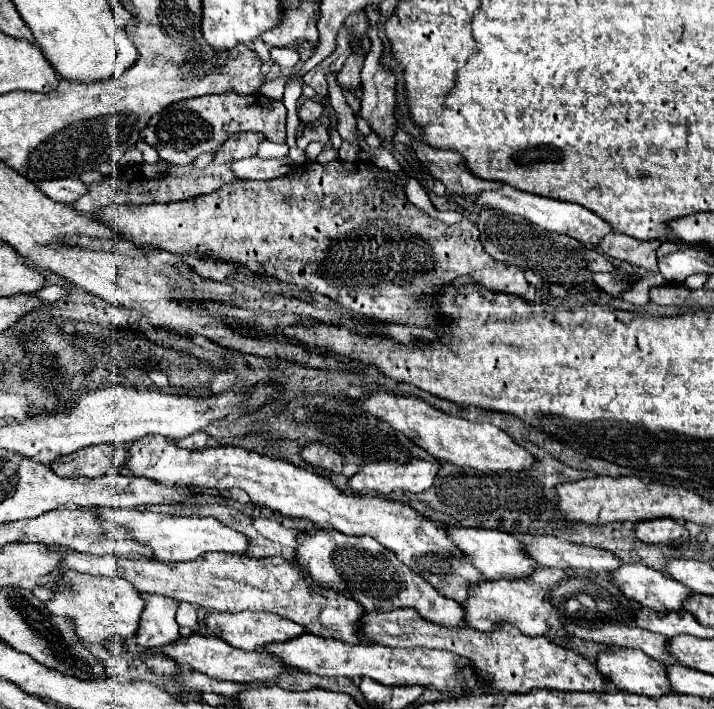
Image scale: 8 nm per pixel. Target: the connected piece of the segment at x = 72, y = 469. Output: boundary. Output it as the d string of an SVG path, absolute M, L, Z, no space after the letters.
M96 444L90 448L82 448L68 456L60 456L50 464L52 472L62 478L98 478L106 474L114 464L122 460L122 450L112 444Z

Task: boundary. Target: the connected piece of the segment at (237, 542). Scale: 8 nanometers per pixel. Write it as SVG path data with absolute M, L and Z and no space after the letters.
M100 508L98 516L104 520L116 522L132 532L132 538L140 544L152 546L156 560L160 562L192 562L206 552L230 552L244 554L248 548L248 538L242 532L236 532L224 526L216 518L200 518L200 516L168 516L156 514L148 510L118 510L118 508Z

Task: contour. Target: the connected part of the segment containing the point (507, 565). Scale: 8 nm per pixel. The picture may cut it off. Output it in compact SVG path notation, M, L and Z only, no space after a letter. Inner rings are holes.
M446 526L444 528L448 538L456 544L456 548L472 560L472 564L482 572L484 580L502 580L514 576L526 576L532 572L536 564L522 552L522 546L514 534L500 532L500 530L484 530L484 528L460 528L460 526Z

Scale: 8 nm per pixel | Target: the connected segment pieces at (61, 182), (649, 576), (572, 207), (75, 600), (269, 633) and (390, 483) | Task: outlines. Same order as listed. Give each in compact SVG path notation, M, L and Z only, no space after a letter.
M54 178L54 180L42 180L36 182L36 186L52 200L56 202L66 202L70 204L78 196L86 194L86 184L80 182L78 178Z
M622 564L614 572L610 572L610 580L618 584L622 594L630 600L638 600L642 606L670 612L682 610L682 600L690 594L684 584L670 580L670 576L646 568L644 564Z
M504 184L500 190L494 190L494 192L484 192L480 194L478 198L478 204L484 206L484 208L498 208L498 210L504 210L504 212L510 212L510 214L518 214L550 232L560 232L560 234L566 234L566 236L572 236L584 244L590 244L590 246L598 246L600 240L612 232L610 224L606 224L600 216L596 216L594 212L590 212L588 208L580 206L580 204L574 204L574 202L562 202L562 200L552 200L552 198L544 198L544 196L536 196L536 194L530 194L530 192L522 192L522 190L516 190L508 184Z
M66 570L58 578L58 588L54 590L52 600L46 602L46 608L64 616L74 624L74 632L82 642L102 644L106 638L132 638L138 630L138 616L142 612L142 596L122 578L94 578L74 570Z
M210 612L204 618L204 626L208 630L208 634L214 634L218 638L222 638L224 642L228 642L234 648L240 650L260 650L266 644L272 642L286 642L292 640L294 636L300 636L304 630L302 626L298 626L296 622L290 622L282 616L276 614L268 614L268 612L238 612L238 614L230 614L230 612Z
M410 458L410 462L400 464L396 460L368 462L358 474L350 478L350 488L354 494L378 494L386 496L394 490L424 492L434 482L440 470L440 460L436 458Z

